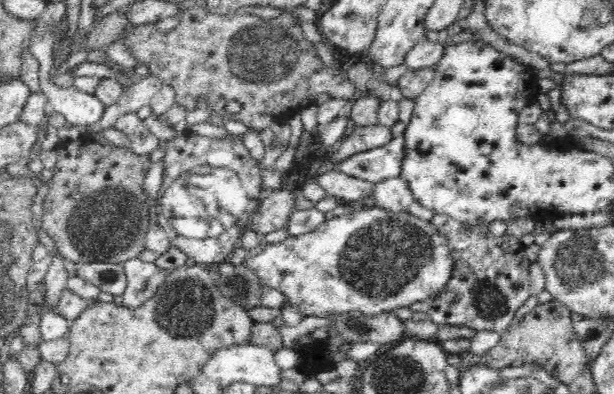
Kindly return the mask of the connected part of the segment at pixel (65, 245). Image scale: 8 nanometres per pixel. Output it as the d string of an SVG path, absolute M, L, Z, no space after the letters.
M82 140L66 142L64 148L56 148L60 158L53 167L53 178L48 181L48 194L43 203L41 228L53 238L56 248L66 259L74 263L103 262L120 264L138 258L145 249L149 228L148 193L144 188L152 160L151 154L138 156L130 148L114 144L82 144Z

